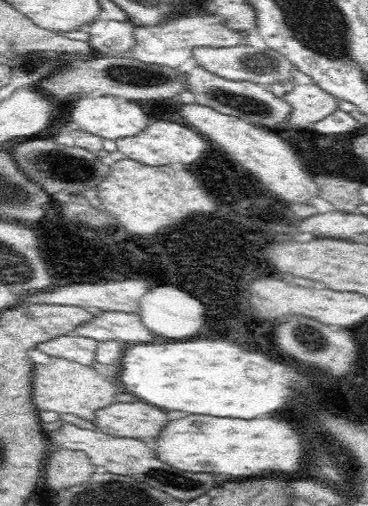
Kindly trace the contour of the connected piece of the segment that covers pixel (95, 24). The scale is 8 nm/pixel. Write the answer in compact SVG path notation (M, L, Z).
M99 17L86 26L89 31L87 42L91 44L97 54L125 56L133 48L133 29L135 24L131 20L118 21Z

